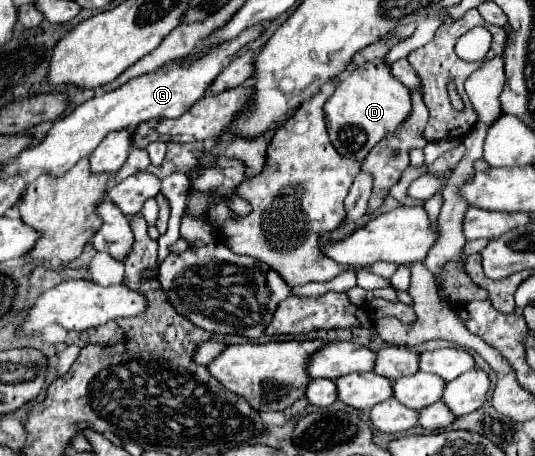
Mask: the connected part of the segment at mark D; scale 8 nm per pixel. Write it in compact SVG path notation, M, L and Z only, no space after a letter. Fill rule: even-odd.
M366 61L336 85L336 91L324 105L324 117L336 151L344 157L364 161L380 139L396 131L410 109L410 91L392 77L390 65L384 61Z

